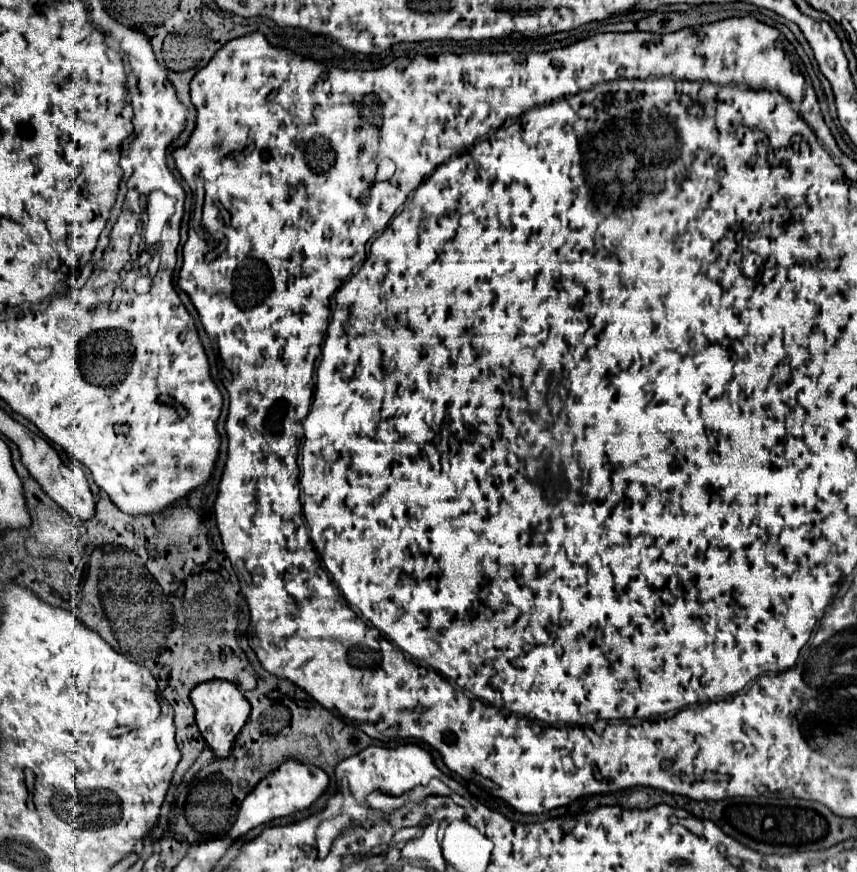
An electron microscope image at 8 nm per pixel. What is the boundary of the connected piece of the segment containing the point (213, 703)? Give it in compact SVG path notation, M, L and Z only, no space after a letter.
M209 680L207 684L197 684L191 690L191 702L195 706L195 720L205 742L213 748L217 756L229 756L235 736L239 734L251 712L251 704L245 700L239 688L227 680Z

